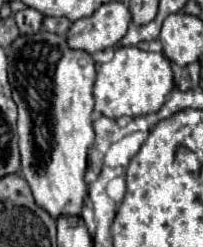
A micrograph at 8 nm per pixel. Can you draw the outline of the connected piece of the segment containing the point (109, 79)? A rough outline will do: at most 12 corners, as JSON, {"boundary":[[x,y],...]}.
{"boundary":[[116,47],[94,109],[110,119],[158,111],[174,89],[164,53]]}

